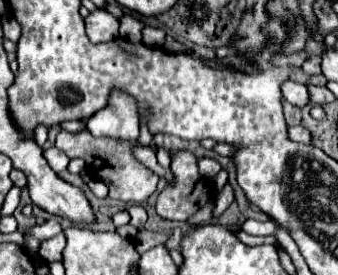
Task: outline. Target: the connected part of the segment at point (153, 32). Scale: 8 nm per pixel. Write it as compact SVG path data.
M144 27L144 37L142 37L142 43L148 45L148 47L162 47L162 41L164 41L164 29L158 29L158 27Z

